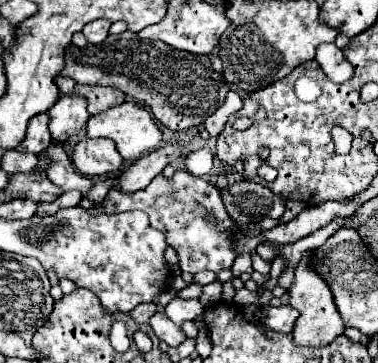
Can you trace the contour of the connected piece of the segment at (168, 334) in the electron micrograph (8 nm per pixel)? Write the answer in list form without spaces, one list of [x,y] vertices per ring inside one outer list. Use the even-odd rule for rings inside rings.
[[[157,312],[155,318],[151,318],[151,328],[155,330],[157,338],[163,340],[163,342],[167,342],[169,346],[179,346],[179,344],[183,344],[185,338],[187,338],[185,332],[183,332],[183,328],[177,326],[177,324],[173,324],[173,322],[167,318],[165,312]]]

